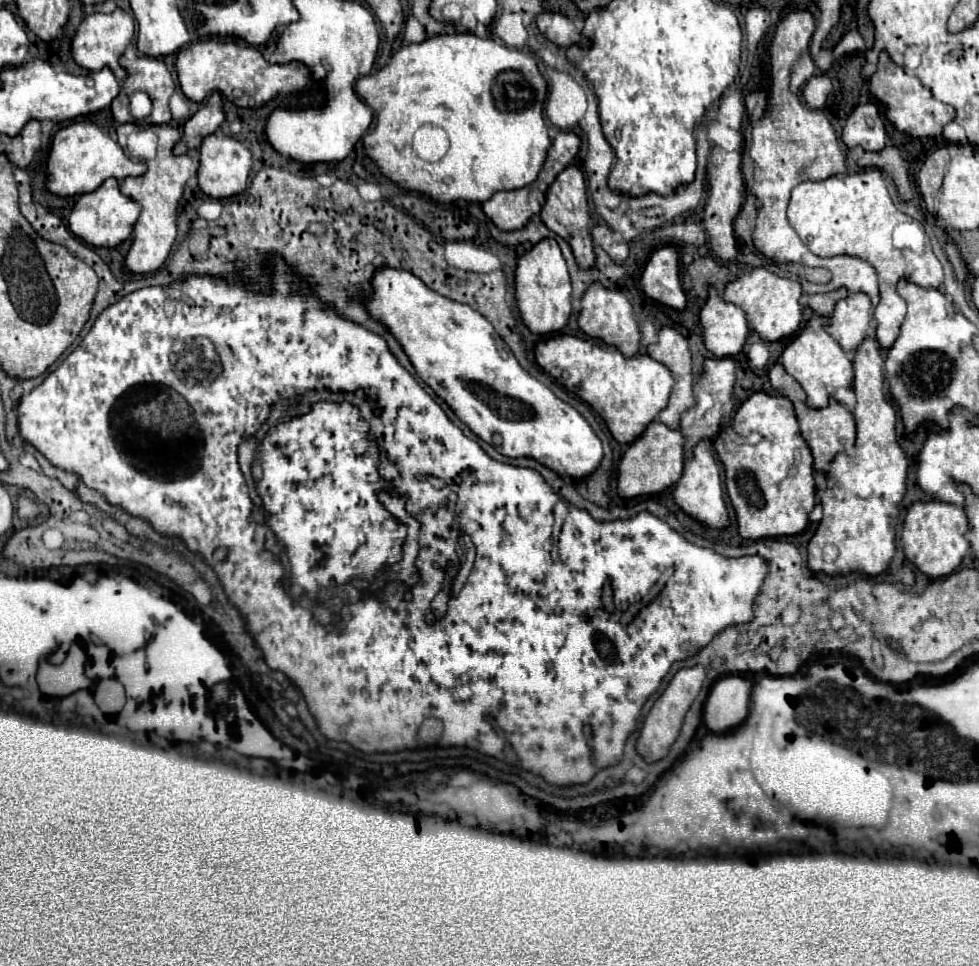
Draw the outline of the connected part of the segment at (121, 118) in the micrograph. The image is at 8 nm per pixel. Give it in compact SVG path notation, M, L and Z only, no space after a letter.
M122 56L120 64L126 68L128 78L126 78L124 86L120 88L118 98L114 98L114 102L112 102L112 114L114 114L116 122L120 122L120 124L126 124L126 122L136 124L138 120L130 114L130 96L134 92L146 92L150 96L150 100L152 100L152 114L146 118L146 122L148 124L168 124L172 120L170 110L168 110L168 100L174 94L176 84L174 84L172 76L170 76L166 64L162 60L158 60L158 58L148 58L148 56L142 56L142 58L136 58L136 60L128 60L126 56Z

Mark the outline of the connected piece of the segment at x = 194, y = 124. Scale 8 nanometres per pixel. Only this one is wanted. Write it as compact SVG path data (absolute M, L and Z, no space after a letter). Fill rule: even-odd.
M212 92L208 100L200 106L200 110L184 124L184 136L182 142L188 148L198 148L202 144L202 138L208 134L214 134L218 126L224 122L224 108L222 98L218 92Z

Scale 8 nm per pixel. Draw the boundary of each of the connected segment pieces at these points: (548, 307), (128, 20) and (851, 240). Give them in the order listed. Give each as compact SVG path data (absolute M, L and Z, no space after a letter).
M546 238L538 242L530 252L526 252L518 260L516 268L516 304L520 316L532 334L544 336L560 332L570 320L570 276L564 262L564 256L556 244L556 240Z
M116 8L116 10L110 12L110 14L100 14L100 12L96 12L96 14L86 16L86 18L80 22L80 26L78 26L78 30L76 30L74 38L72 38L72 48L70 48L70 50L72 50L72 58L74 58L74 62L76 62L78 66L82 66L82 68L86 68L86 70L102 70L104 66L108 66L108 68L118 76L118 80L120 80L120 84L122 84L122 80L126 78L126 72L124 72L124 68L118 64L118 58L124 54L126 46L128 46L133 39L133 15L127 11L120 10L120 8Z
M880 170L798 184L792 190L788 220L802 242L816 256L850 254L874 266L880 282L880 304L876 306L876 340L882 344L882 348L890 348L894 344L902 324L902 320L894 320L894 290L898 280L906 278L908 282L914 282L922 288L940 288L942 284L942 264L932 252L924 226L902 214L892 204Z

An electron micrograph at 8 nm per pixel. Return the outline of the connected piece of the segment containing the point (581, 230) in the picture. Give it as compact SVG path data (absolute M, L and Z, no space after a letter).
M568 166L562 174L558 174L558 178L556 178L556 180L552 182L552 186L548 188L546 204L542 206L542 212L540 212L540 214L542 214L544 224L546 224L552 232L556 232L558 236L562 236L562 238L572 246L576 264L578 264L582 270L592 268L594 262L596 262L596 256L594 256L592 236L590 236L590 230L588 230L590 214L588 214L588 202L586 202L586 184L584 184L584 176L582 176L580 168Z

